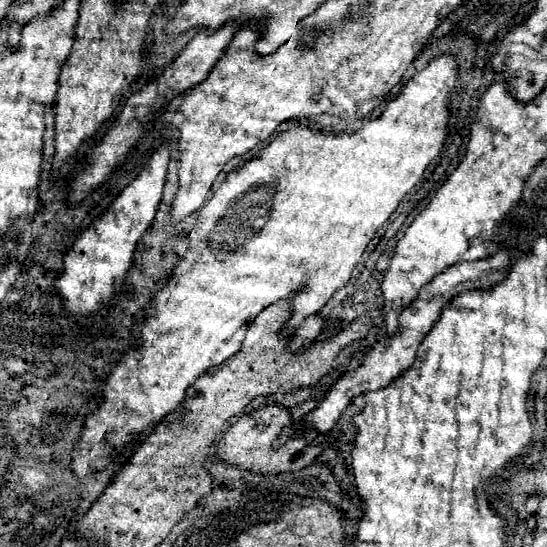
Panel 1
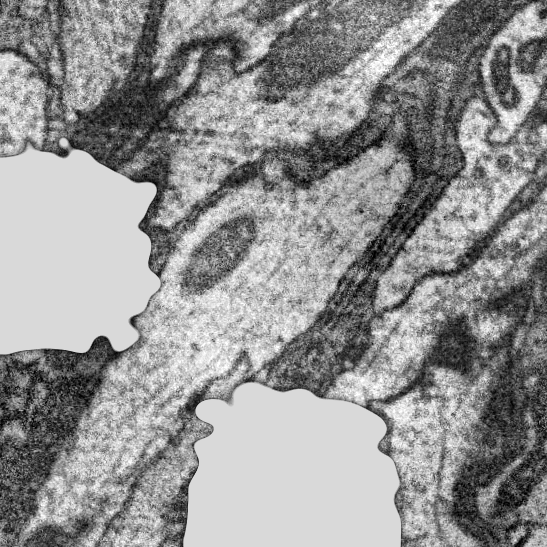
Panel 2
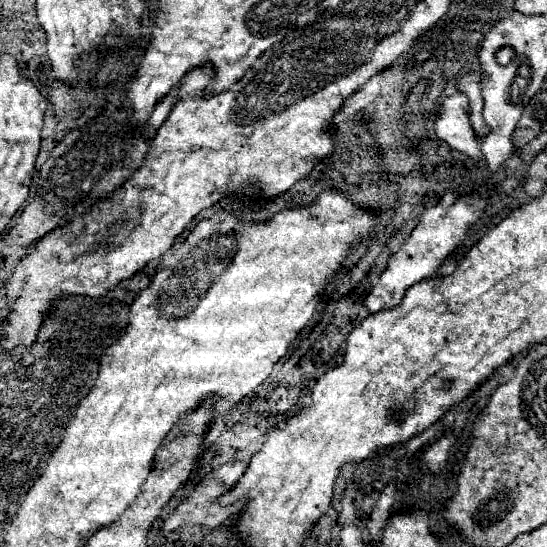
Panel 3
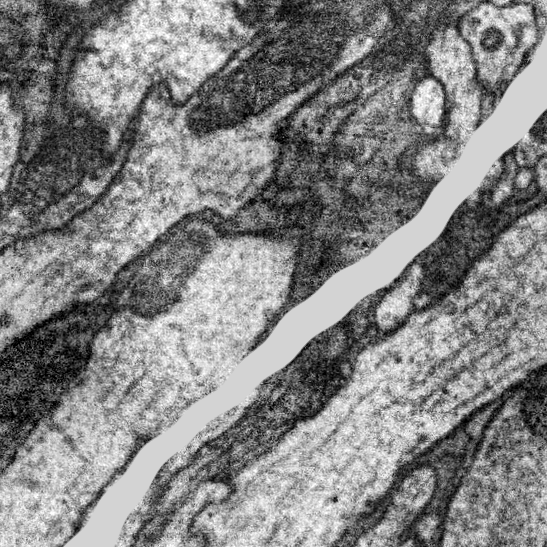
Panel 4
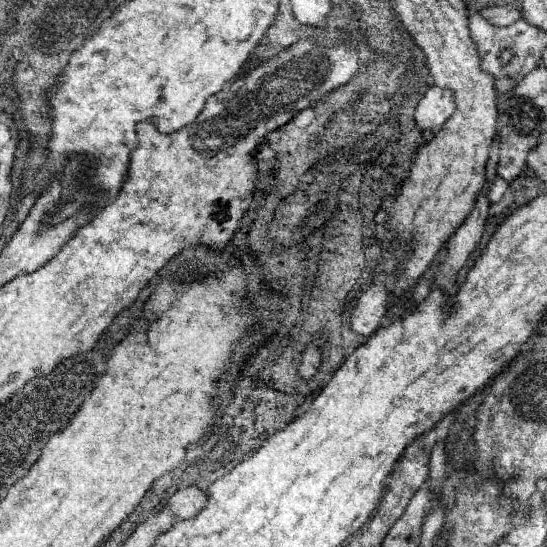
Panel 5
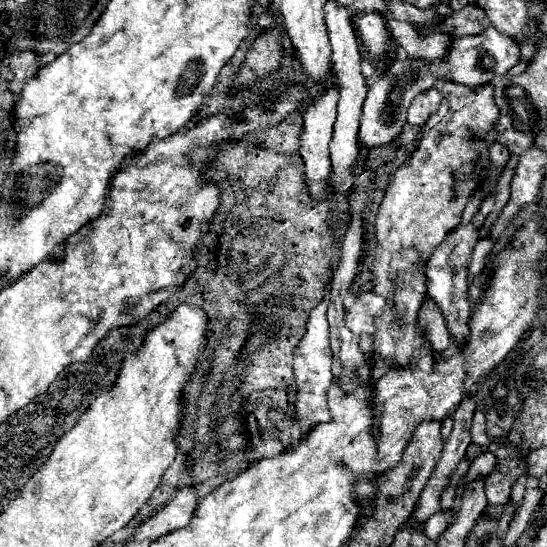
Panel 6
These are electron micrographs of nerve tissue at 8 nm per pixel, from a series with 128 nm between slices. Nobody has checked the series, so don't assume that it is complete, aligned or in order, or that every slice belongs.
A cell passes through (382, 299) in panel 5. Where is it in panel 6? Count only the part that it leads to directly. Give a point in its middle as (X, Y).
(361, 318)

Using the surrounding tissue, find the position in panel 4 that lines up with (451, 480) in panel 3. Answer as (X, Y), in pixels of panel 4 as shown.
(460, 488)

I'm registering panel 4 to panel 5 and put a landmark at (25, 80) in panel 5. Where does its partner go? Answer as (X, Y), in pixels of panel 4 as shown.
(13, 69)

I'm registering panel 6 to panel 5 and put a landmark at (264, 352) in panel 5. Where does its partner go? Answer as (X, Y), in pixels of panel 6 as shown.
(272, 346)

